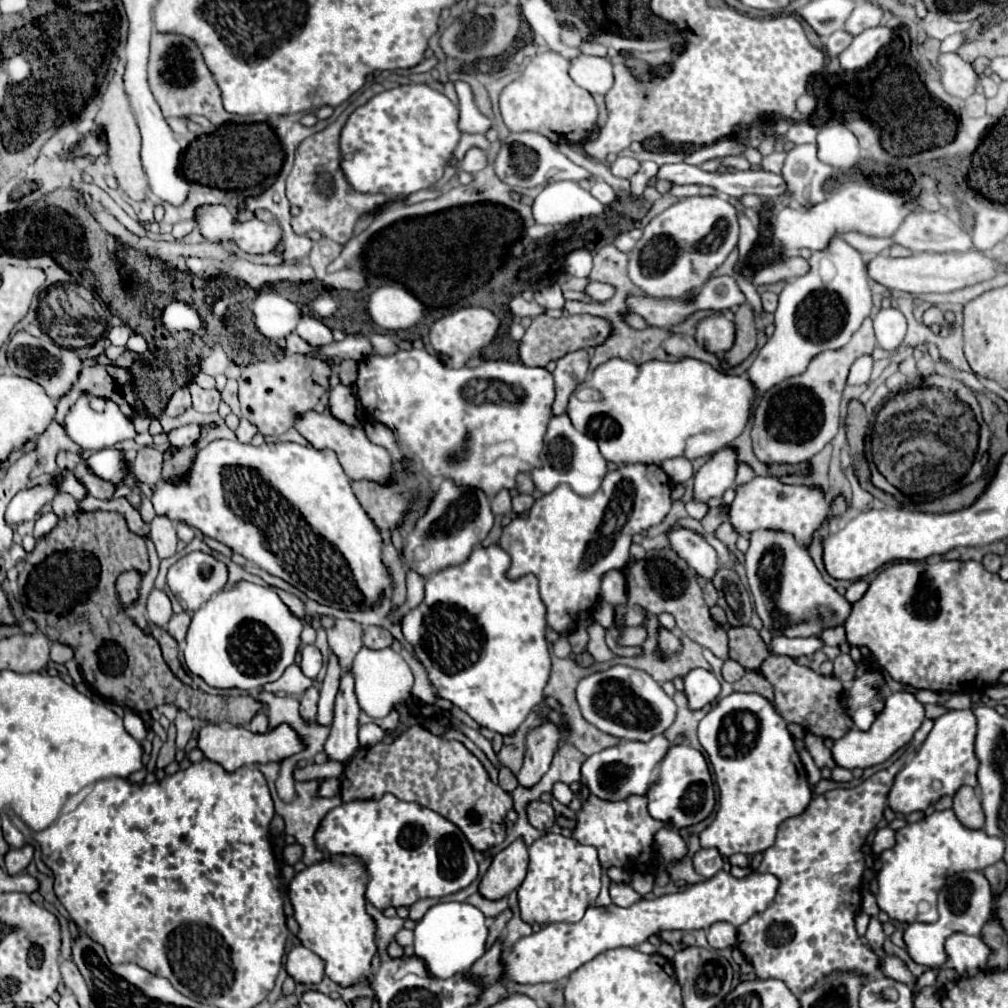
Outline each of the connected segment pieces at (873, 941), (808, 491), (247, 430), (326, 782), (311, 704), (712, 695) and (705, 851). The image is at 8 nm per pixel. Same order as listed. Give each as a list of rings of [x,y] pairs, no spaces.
[[[871,918],[869,922],[869,928],[867,928],[867,934],[865,934],[865,942],[869,948],[873,948],[875,952],[881,952],[881,946],[883,946],[883,940],[885,940],[885,934],[883,934],[883,926],[877,918]]]
[[[753,478],[751,482],[737,486],[737,496],[731,504],[729,522],[735,526],[737,532],[749,534],[757,528],[773,528],[791,532],[801,546],[807,546],[811,534],[829,518],[841,516],[845,512],[845,500],[837,498],[833,504],[823,496],[817,488],[807,486],[787,486],[777,478]]]
[[[241,418],[241,424],[235,430],[235,434],[237,434],[239,442],[251,442],[251,438],[257,434],[257,428],[253,428],[253,424],[249,424],[249,420]]]
[[[323,778],[319,784],[319,796],[321,798],[333,798],[339,794],[341,782],[337,778]]]
[[[317,686],[305,690],[301,696],[301,718],[307,724],[313,724],[317,720],[317,700],[319,700],[319,688]]]
[[[693,668],[683,680],[685,680],[685,696],[691,710],[701,710],[709,702],[713,702],[721,692],[721,684],[713,676],[713,672],[703,668]]]
[[[701,848],[693,856],[693,868],[703,878],[711,878],[711,876],[715,876],[723,868],[723,858],[717,852],[717,848]]]

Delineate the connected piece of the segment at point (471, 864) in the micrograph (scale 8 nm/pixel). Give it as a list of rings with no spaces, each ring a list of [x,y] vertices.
[[[385,794],[379,800],[353,800],[341,804],[321,822],[315,840],[325,854],[355,854],[367,864],[369,884],[365,896],[377,910],[387,910],[391,906],[409,908],[421,898],[443,898],[467,888],[477,878],[475,850],[463,832],[441,814],[415,802],[403,802],[393,794]]]

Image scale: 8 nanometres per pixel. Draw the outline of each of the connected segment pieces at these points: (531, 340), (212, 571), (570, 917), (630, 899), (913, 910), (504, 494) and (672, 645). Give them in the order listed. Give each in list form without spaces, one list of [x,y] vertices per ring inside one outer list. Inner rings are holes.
[[[579,314],[579,316],[563,316],[563,318],[551,318],[551,316],[537,316],[533,318],[531,326],[527,328],[525,336],[519,342],[519,354],[521,362],[527,366],[547,366],[547,362],[557,360],[565,356],[567,352],[589,348],[601,344],[609,336],[609,322],[603,318]]]
[[[191,552],[179,558],[167,574],[167,584],[185,612],[193,614],[211,594],[225,590],[227,566],[205,552]]]
[[[547,832],[529,846],[529,870],[519,888],[521,918],[527,924],[579,922],[601,890],[601,862],[593,846],[579,844],[563,834]]]
[[[611,882],[609,894],[611,894],[613,904],[617,904],[617,906],[629,906],[629,904],[633,904],[633,902],[637,902],[637,900],[641,898],[641,896],[633,890],[633,886],[627,884],[627,882]]]
[[[951,810],[933,812],[921,822],[913,822],[897,830],[897,844],[881,852],[881,870],[877,874],[875,894],[877,904],[891,916],[891,920],[907,924],[937,922],[937,892],[945,884],[945,879],[962,871],[983,870],[999,862],[1003,854],[1005,842],[1001,838],[991,838],[983,830],[965,828]],[[933,826],[943,826],[943,832],[933,832]]]
[[[501,490],[497,496],[493,496],[491,510],[495,514],[507,514],[507,512],[511,512],[511,492],[509,490]]]
[[[661,628],[659,646],[661,646],[661,650],[663,650],[667,656],[671,656],[671,654],[675,654],[675,652],[681,650],[681,642],[679,642],[679,638],[675,636],[675,632],[669,632],[669,630],[665,630],[665,628]]]

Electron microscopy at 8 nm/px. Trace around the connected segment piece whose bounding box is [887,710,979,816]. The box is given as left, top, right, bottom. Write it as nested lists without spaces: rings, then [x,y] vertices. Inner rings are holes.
[[[947,710],[943,716],[939,716],[921,750],[895,776],[895,782],[887,796],[889,808],[893,812],[907,816],[917,810],[927,810],[927,806],[935,804],[943,794],[955,796],[955,792],[961,786],[977,788],[975,774],[979,768],[979,760],[975,754],[975,734],[977,734],[977,720],[971,710]],[[935,778],[943,782],[943,788],[939,792],[933,792],[931,788],[931,782]]]

